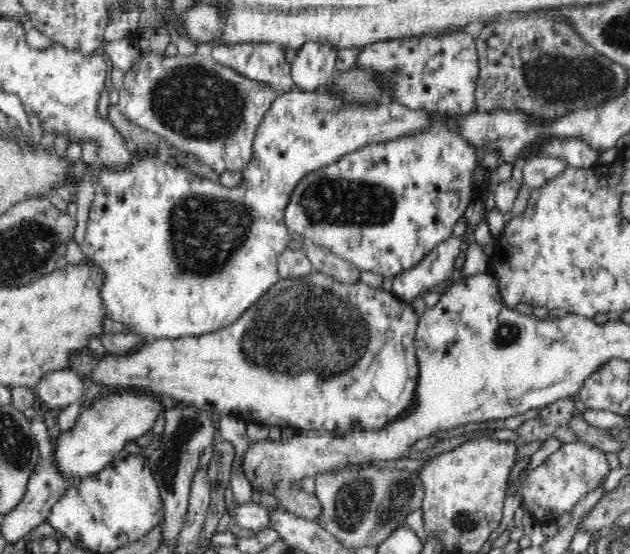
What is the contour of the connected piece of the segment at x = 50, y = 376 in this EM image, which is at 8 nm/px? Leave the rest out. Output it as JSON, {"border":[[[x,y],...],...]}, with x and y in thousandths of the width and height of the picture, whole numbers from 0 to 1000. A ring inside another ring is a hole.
{"border":[[[108,662],[73,673],[52,700],[63,736],[100,738],[127,722],[133,706],[133,688]]]}

